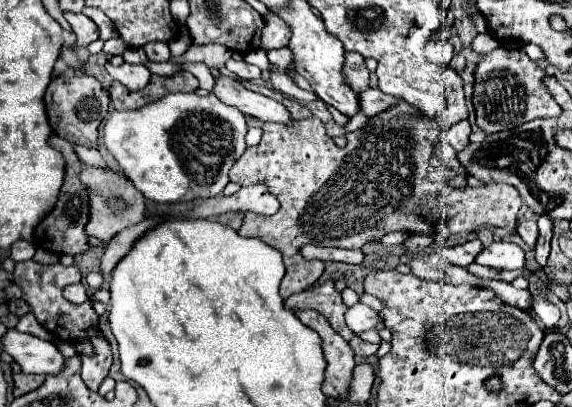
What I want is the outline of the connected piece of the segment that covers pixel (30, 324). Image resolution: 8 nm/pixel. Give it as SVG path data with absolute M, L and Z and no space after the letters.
M32 312L20 317L20 323L17 324L16 329L23 333L30 333L41 339L53 340L52 333L48 333L37 321Z

